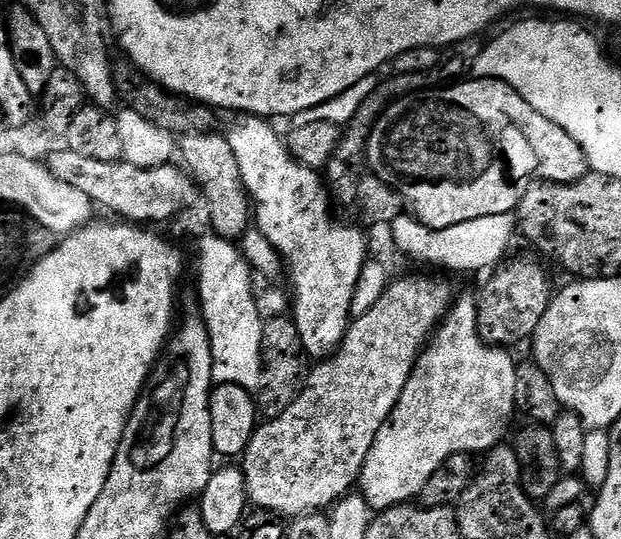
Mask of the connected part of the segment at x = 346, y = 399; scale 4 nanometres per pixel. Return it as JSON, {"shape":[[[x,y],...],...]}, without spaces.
{"shape":[[[406,277],[397,281],[387,285],[384,295],[376,299],[370,310],[351,320],[342,344],[307,372],[306,386],[296,403],[292,403],[284,415],[269,418],[255,429],[240,458],[246,496],[255,510],[297,519],[315,511],[329,510],[353,490],[350,489],[353,485],[355,488],[359,484],[368,451],[372,451],[380,427],[384,427],[392,415],[418,356],[452,304],[450,289],[442,281],[433,281],[430,277]]]}

